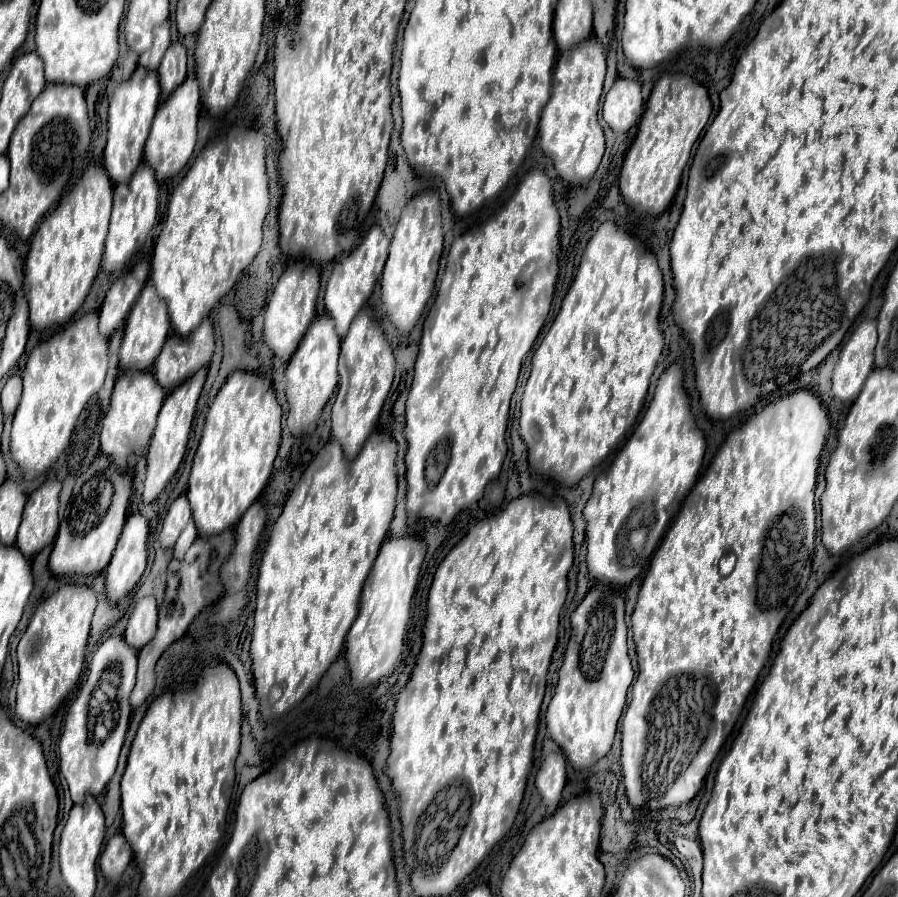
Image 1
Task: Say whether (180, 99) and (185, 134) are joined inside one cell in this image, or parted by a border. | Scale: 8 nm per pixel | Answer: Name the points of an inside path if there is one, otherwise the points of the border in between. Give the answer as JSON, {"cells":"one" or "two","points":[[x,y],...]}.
{"cells":"one","points":[[184,117]]}

